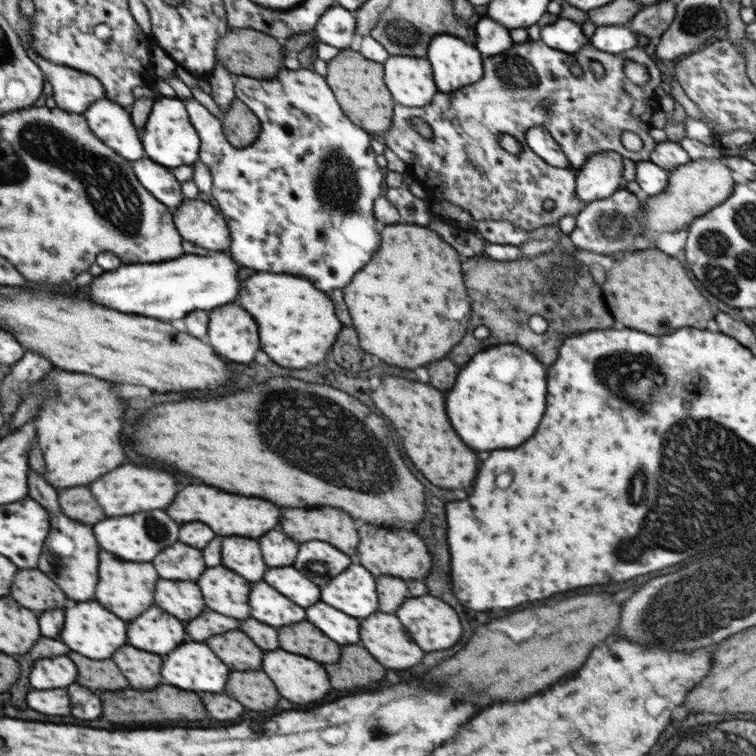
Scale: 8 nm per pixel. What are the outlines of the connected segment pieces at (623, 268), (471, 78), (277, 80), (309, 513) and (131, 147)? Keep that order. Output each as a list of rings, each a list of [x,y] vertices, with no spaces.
[[[656,248],[633,249],[616,257],[613,266],[606,271],[601,295],[618,322],[634,330],[644,330],[646,334],[672,334],[684,326],[704,330],[708,320],[714,318],[710,302],[692,284],[684,266]]]
[[[448,34],[432,38],[428,44],[428,60],[438,92],[452,94],[482,78],[484,56],[476,46]]]
[[[283,66],[280,72],[270,79],[257,79],[250,77],[238,77],[235,84],[235,92],[237,97],[246,103],[260,119],[260,134],[256,140],[245,148],[235,148],[229,146],[224,139],[222,131],[214,126],[213,120],[208,110],[194,99],[194,97],[179,97],[186,104],[187,112],[190,115],[191,122],[195,125],[195,129],[199,133],[199,137],[203,139],[202,164],[206,164],[213,178],[213,187],[210,192],[211,196],[216,199],[218,206],[230,229],[231,246],[228,249],[231,257],[238,263],[238,266],[253,268],[256,271],[274,273],[274,274],[293,274],[310,280],[318,290],[322,292],[332,292],[334,288],[342,288],[346,286],[352,276],[366,266],[372,256],[376,254],[376,250],[380,248],[380,234],[376,232],[376,221],[374,216],[374,201],[383,194],[382,182],[384,182],[384,173],[376,162],[376,153],[370,145],[371,133],[366,132],[360,126],[356,126],[347,114],[341,109],[339,102],[336,100],[335,94],[328,86],[324,76],[316,73],[313,68],[291,70]]]
[[[330,506],[312,510],[284,508],[280,526],[284,534],[298,542],[306,540],[330,542],[349,557],[354,557],[360,544],[354,520],[348,514],[344,514],[344,510],[336,510]]]
[[[108,98],[96,101],[85,112],[94,133],[116,154],[134,161],[142,159],[144,148],[130,114],[129,110],[126,112],[119,103]]]

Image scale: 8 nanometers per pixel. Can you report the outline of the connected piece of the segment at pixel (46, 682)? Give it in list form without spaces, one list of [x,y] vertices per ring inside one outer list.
[[[68,656],[42,658],[30,672],[30,684],[36,690],[66,688],[76,680],[76,666]]]

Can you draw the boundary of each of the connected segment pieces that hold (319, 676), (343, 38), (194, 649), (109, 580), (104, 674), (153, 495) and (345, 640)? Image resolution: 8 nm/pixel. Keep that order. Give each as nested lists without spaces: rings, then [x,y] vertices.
[[[286,650],[264,652],[262,670],[272,678],[278,692],[296,704],[322,700],[330,692],[328,676],[318,662]]]
[[[334,4],[320,17],[314,29],[320,41],[339,49],[349,48],[352,36],[357,32],[356,17],[351,10]]]
[[[184,642],[180,650],[172,650],[164,658],[164,682],[172,686],[180,686],[182,690],[194,690],[194,692],[222,692],[224,684],[228,680],[228,668],[220,662],[214,652],[200,642]]]
[[[104,552],[100,554],[100,594],[96,594],[96,602],[104,602],[108,610],[116,610],[120,618],[134,620],[138,614],[142,614],[146,608],[154,604],[154,584],[158,580],[158,574],[152,564],[136,564],[114,558],[114,554]]]
[[[70,652],[68,656],[76,658],[76,666],[80,666],[80,686],[88,686],[92,690],[120,690],[128,686],[126,678],[112,660],[96,662],[76,652]]]
[[[132,464],[120,466],[120,470],[112,470],[112,474],[104,474],[100,482],[94,482],[90,486],[92,494],[100,498],[100,506],[108,510],[108,516],[124,516],[124,514],[136,514],[146,510],[160,510],[166,508],[178,492],[178,482],[174,480],[174,474],[162,468],[138,468]]]
[[[324,602],[310,606],[306,610],[306,620],[312,622],[316,628],[320,628],[336,644],[356,644],[360,640],[358,620],[340,610],[334,610]]]

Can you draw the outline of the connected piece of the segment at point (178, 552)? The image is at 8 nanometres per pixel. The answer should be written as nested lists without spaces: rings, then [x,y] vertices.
[[[176,542],[176,546],[168,546],[156,562],[152,562],[160,574],[164,574],[166,580],[192,580],[196,582],[200,574],[206,570],[202,552],[196,548],[190,548],[182,542]]]

